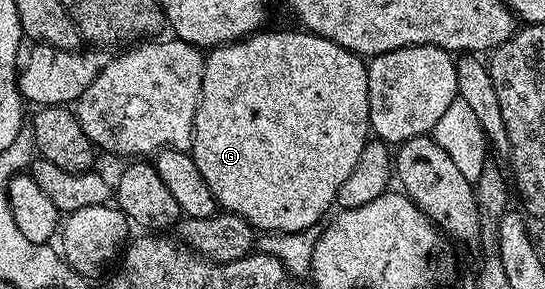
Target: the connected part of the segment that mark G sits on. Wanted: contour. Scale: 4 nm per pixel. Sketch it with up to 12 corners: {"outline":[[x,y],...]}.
{"outline":[[314,32],[206,53],[216,205],[315,228],[371,132],[364,57]]}

